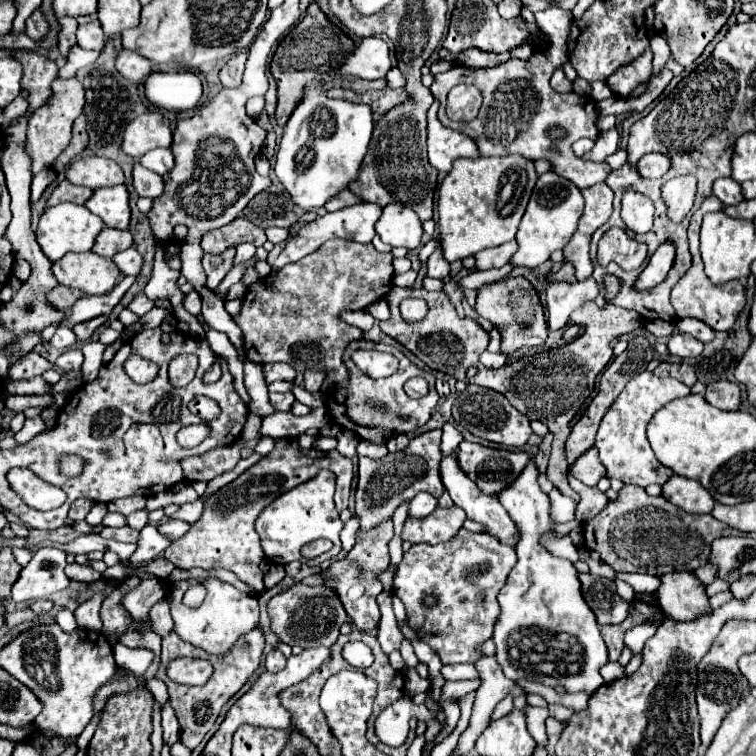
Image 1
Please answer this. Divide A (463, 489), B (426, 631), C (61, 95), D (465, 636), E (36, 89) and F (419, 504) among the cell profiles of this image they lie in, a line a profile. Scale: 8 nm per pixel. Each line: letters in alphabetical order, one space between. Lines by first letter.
A
B D
C
E
F

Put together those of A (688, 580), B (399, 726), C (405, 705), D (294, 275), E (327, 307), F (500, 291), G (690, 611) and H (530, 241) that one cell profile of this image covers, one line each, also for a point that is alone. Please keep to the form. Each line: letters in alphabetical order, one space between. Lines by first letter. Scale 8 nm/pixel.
A G
B C
D E
F
H

